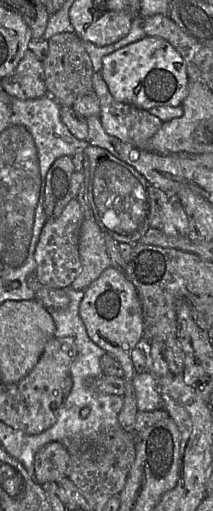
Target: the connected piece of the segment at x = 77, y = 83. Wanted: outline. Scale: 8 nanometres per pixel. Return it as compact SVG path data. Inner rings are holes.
M62 32L53 35L49 40L49 50L42 61L44 81L47 94L52 96L60 106L71 107L74 101L84 94L93 91L93 67L83 41L75 32Z

